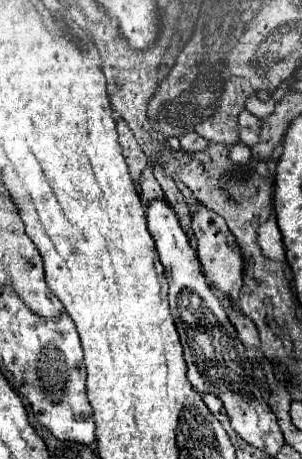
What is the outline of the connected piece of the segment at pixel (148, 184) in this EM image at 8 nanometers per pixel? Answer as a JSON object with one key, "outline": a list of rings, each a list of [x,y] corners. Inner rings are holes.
{"outline":[[[147,168],[147,170],[143,172],[143,182],[141,182],[141,186],[143,186],[143,188],[141,188],[143,200],[163,200],[163,202],[167,202],[161,186],[157,184],[157,180],[155,180],[155,176],[153,176],[153,172],[151,172],[151,168]]]}

